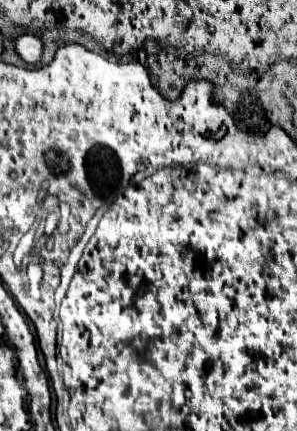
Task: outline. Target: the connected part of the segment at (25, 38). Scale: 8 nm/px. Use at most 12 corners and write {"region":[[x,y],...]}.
{"region":[[33,34],[17,38],[17,54],[39,64],[43,40]]}

